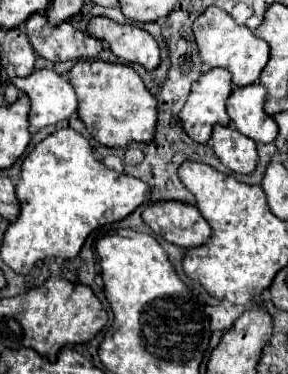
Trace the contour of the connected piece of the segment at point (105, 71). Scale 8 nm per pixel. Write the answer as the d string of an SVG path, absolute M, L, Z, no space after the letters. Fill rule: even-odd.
M85 60L77 62L71 68L71 84L79 98L79 118L85 122L89 134L99 140L103 146L117 146L125 148L129 142L153 142L155 128L157 128L157 100L145 88L141 76L129 64L111 64L103 60Z

